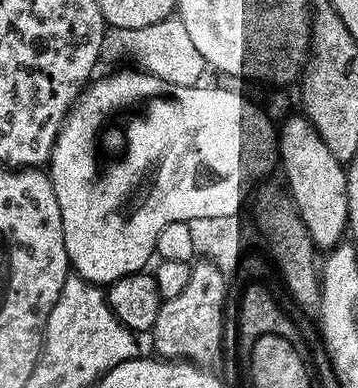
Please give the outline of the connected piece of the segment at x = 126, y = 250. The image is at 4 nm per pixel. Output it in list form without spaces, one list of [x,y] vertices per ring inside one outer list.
[[[134,67],[122,69],[119,73],[110,73],[99,81],[91,80],[74,102],[70,114],[66,116],[48,162],[50,182],[54,184],[56,191],[56,203],[60,203],[64,227],[64,251],[68,251],[71,270],[77,276],[99,287],[108,287],[116,279],[124,279],[124,275],[143,272],[151,264],[150,257],[155,256],[156,235],[160,235],[160,227],[166,226],[167,223],[212,219],[219,215],[239,216],[238,208],[241,207],[250,184],[257,177],[272,172],[278,164],[278,134],[275,122],[265,112],[262,114],[244,94],[237,93],[234,89],[209,89],[206,83],[177,87],[175,83],[165,82],[164,79]]]

